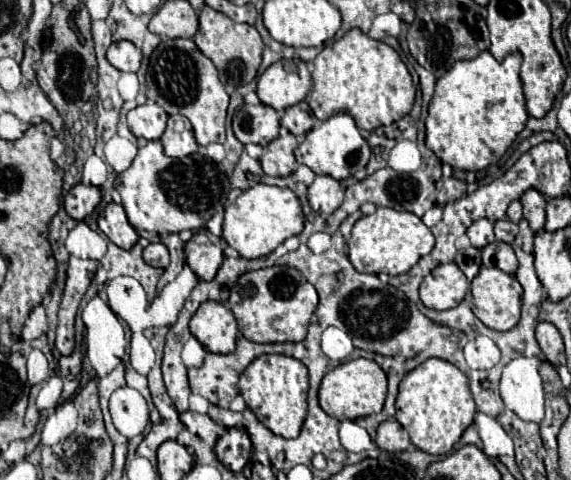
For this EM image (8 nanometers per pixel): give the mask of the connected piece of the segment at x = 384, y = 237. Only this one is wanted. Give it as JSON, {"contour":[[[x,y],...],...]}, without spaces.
{"contour":[[[377,207],[375,213],[361,217],[351,231],[349,239],[349,261],[361,273],[407,273],[423,255],[433,249],[431,229],[409,211],[395,211],[391,207]]]}

